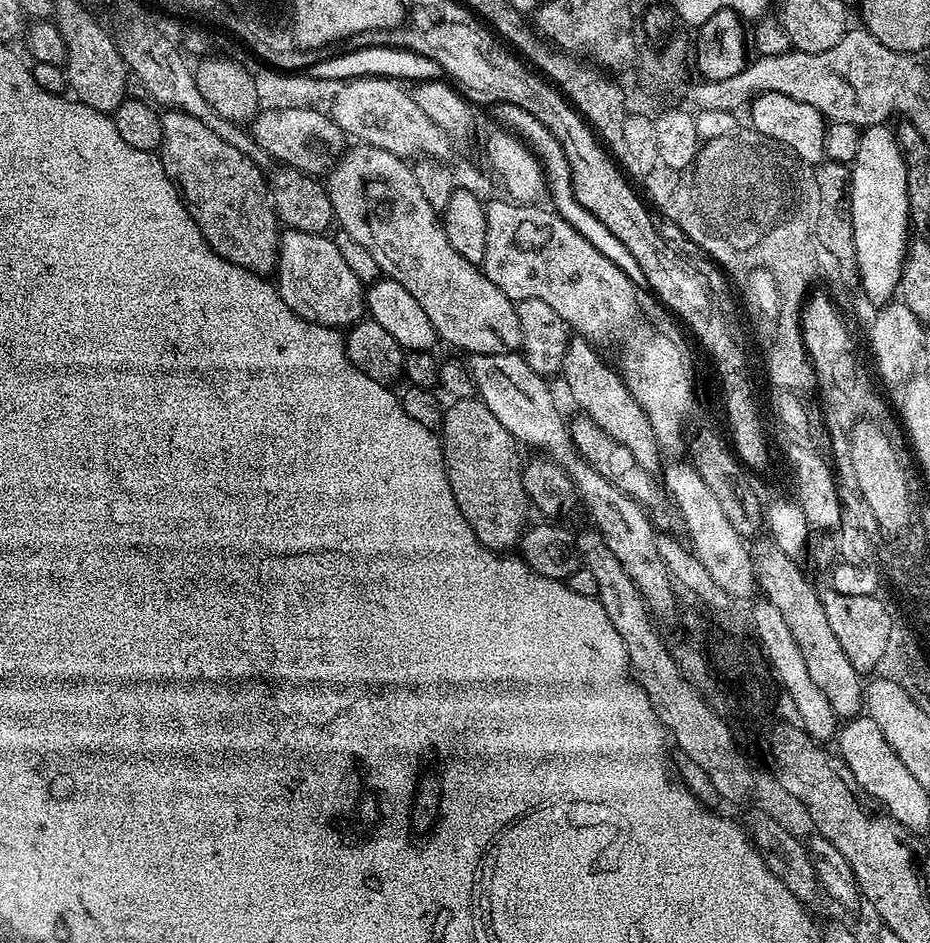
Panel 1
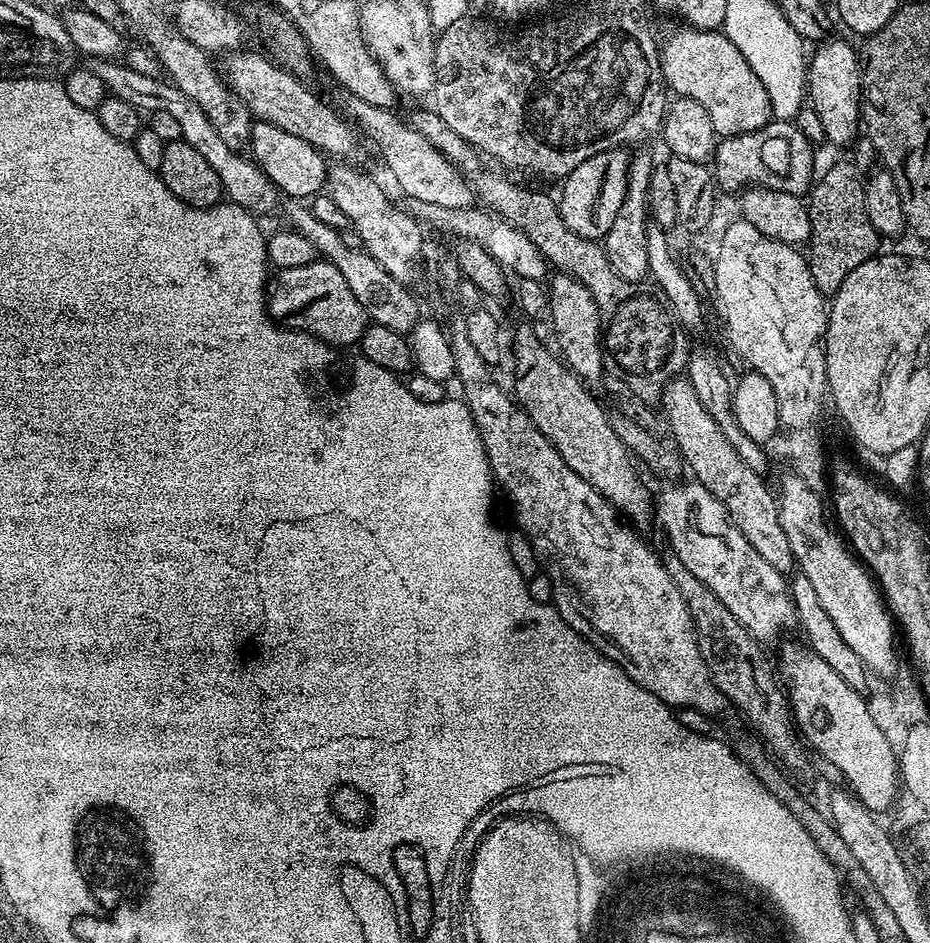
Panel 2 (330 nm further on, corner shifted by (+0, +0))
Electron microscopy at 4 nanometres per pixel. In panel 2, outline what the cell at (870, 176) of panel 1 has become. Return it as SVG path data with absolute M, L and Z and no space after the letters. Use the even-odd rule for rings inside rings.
M828 38L819 45L816 53L811 53L806 64L806 96L812 107L822 118L822 130L827 143L848 144L862 128L862 93L860 91L860 57L857 49L851 48L844 40Z

